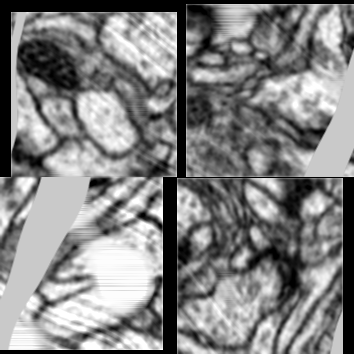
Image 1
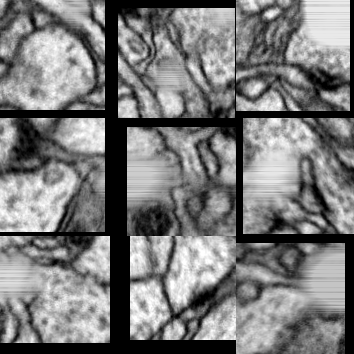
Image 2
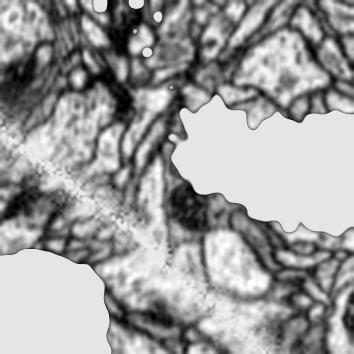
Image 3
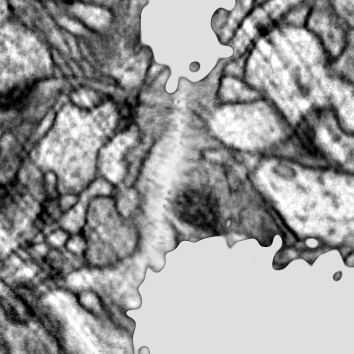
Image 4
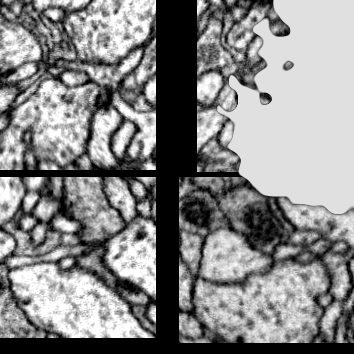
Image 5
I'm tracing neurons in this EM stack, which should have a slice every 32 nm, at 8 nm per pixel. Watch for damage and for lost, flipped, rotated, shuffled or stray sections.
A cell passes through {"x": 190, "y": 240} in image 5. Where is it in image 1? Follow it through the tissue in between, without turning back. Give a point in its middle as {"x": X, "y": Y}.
{"x": 58, "y": 113}

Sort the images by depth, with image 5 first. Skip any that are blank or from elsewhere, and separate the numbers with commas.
5, 2, 4, 3, 1

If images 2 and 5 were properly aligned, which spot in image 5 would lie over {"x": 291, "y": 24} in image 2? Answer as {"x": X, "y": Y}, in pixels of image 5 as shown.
{"x": 35, "y": 25}

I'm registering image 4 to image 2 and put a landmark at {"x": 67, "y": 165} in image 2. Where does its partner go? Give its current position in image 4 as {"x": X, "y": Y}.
{"x": 269, "y": 160}

